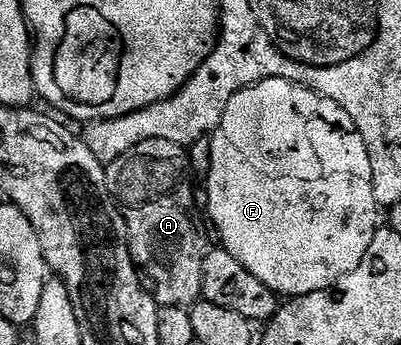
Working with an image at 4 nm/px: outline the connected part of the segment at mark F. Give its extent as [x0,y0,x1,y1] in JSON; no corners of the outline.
[205,78,381,298]

